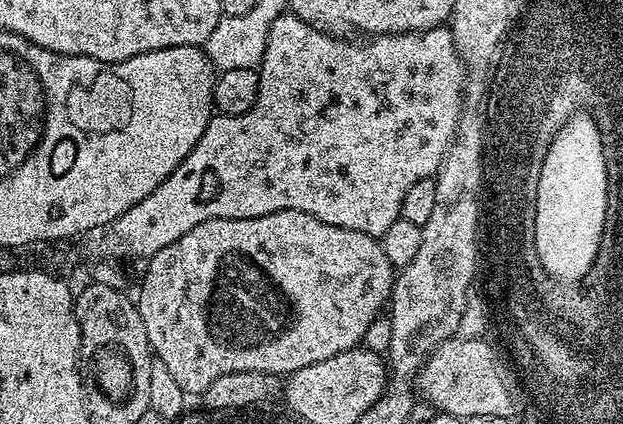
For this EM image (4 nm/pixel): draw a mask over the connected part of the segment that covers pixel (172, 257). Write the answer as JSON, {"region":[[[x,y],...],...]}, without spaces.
{"region":[[[295,209],[267,213],[263,217],[203,221],[203,225],[195,225],[191,233],[183,233],[183,237],[167,245],[167,249],[159,249],[159,253],[151,256],[144,267],[145,276],[135,294],[135,302],[139,317],[143,317],[143,329],[147,329],[149,348],[153,350],[155,358],[167,365],[167,373],[171,373],[181,388],[193,397],[200,396],[202,391],[215,385],[219,377],[227,377],[227,373],[258,371],[264,375],[288,377],[299,369],[307,369],[307,365],[315,365],[315,361],[327,361],[327,357],[354,350],[364,340],[370,325],[386,310],[395,278],[395,269],[391,261],[387,261],[387,253],[383,253],[380,242],[374,236],[359,233],[355,229],[343,229],[339,225],[327,225],[327,221],[319,221],[311,217],[311,213]]]}

